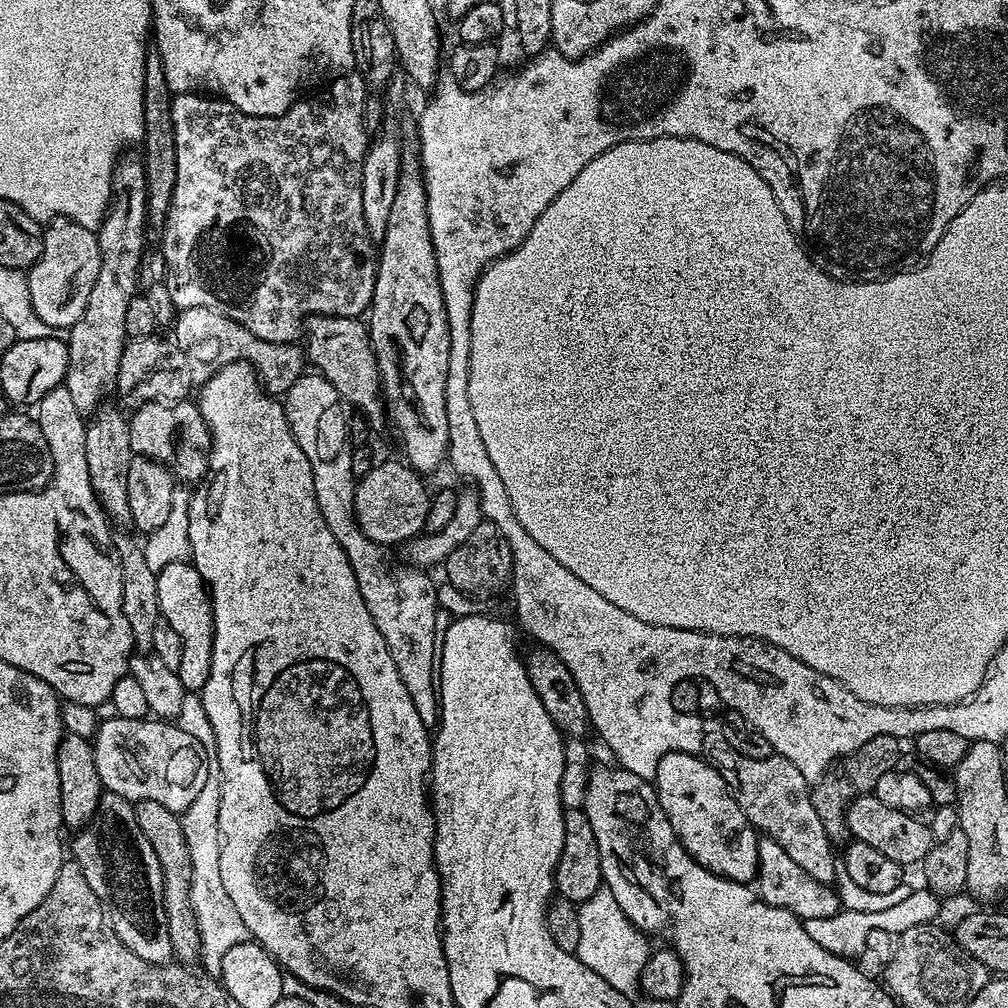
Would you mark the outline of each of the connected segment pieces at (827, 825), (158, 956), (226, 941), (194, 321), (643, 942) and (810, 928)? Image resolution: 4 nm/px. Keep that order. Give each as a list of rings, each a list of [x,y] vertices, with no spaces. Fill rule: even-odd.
[[[889,736],[870,738],[866,746],[828,765],[820,781],[811,785],[814,810],[818,810],[818,818],[833,842],[840,842],[840,839],[848,836],[848,823],[844,815],[848,813],[852,801],[859,796],[869,795],[875,789],[878,778],[882,778],[882,774],[893,771],[899,765],[896,763],[900,760],[900,748],[902,748],[901,741]]]
[[[101,791],[91,820],[70,840],[71,859],[82,866],[90,890],[98,894],[109,924],[131,952],[151,964],[167,964],[173,959],[170,930],[166,930],[166,910],[162,902],[164,879],[154,846],[138,830],[133,801],[113,792]]]
[[[212,758],[207,761],[208,785],[190,802],[190,806],[180,816],[182,834],[186,834],[186,846],[190,848],[190,906],[194,908],[194,918],[200,930],[200,952],[203,971],[213,979],[219,979],[221,974],[221,960],[226,951],[243,943],[247,939],[247,928],[242,922],[230,894],[226,894],[226,886],[222,886],[222,870],[218,870],[220,857],[220,827],[218,826],[218,806],[220,805],[220,767]]]
[[[206,306],[182,308],[178,315],[174,342],[182,354],[186,354],[186,362],[190,362],[193,381],[209,380],[222,366],[244,360],[256,372],[264,391],[269,396],[280,398],[288,393],[290,386],[294,386],[300,376],[305,375],[306,356],[299,343],[266,342],[250,334],[250,330],[238,322],[226,318],[226,314],[218,314],[218,310],[210,310]]]
[[[606,886],[600,887],[585,904],[579,905],[579,910],[578,934],[580,937],[578,938],[578,950],[574,955],[587,968],[594,970],[594,974],[606,978],[606,982],[610,982],[610,986],[614,986],[614,990],[629,994],[635,993],[638,988],[640,972],[646,966],[650,955],[649,937],[639,928],[634,927],[626,918],[626,914],[622,914],[618,902],[614,902],[614,894],[610,894],[610,890]]]
[[[921,888],[921,890],[916,890],[898,902],[880,910],[847,910],[847,908],[842,908],[830,918],[806,919],[802,923],[806,934],[809,934],[810,938],[818,943],[818,946],[822,946],[824,950],[828,950],[836,956],[854,960],[865,950],[868,940],[874,932],[886,932],[893,934],[893,936],[899,936],[906,930],[913,929],[914,926],[937,921],[940,904],[942,902],[938,896],[927,888]]]

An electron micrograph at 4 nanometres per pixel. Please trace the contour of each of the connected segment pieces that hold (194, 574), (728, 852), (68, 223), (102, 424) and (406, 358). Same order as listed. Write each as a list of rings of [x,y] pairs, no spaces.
[[[183,560],[170,562],[156,574],[158,582],[158,606],[161,617],[174,628],[182,644],[181,662],[176,669],[185,693],[203,693],[206,678],[210,678],[210,662],[214,650],[214,614],[212,613],[212,596],[202,574],[198,574],[196,565]]]
[[[671,752],[658,762],[654,787],[677,840],[691,859],[713,876],[725,876],[739,884],[755,881],[758,833],[718,770],[711,768],[699,755]]]
[[[53,219],[44,228],[42,254],[26,272],[34,314],[38,314],[46,326],[54,326],[57,330],[71,328],[78,318],[82,318],[82,310],[86,310],[86,298],[90,298],[90,290],[94,290],[99,265],[96,232],[86,226],[78,226],[78,222],[73,220]]]
[[[101,403],[87,421],[86,466],[90,466],[90,486],[96,500],[113,525],[131,525],[130,501],[126,495],[126,478],[130,474],[130,462],[134,455],[130,446],[129,417],[123,416],[114,405]]]
[[[415,151],[403,153],[400,161],[400,177],[398,178],[398,195],[394,198],[394,206],[390,210],[390,222],[386,226],[384,239],[378,244],[378,263],[376,265],[376,281],[374,282],[374,294],[372,295],[372,306],[366,316],[368,333],[372,339],[372,349],[376,355],[376,365],[380,371],[380,386],[382,399],[386,405],[386,416],[392,420],[392,428],[400,439],[400,448],[404,451],[403,459],[411,467],[421,474],[432,472],[441,463],[445,463],[448,455],[448,427],[446,426],[446,370],[450,362],[450,326],[446,318],[446,306],[444,305],[444,285],[438,278],[438,266],[434,246],[430,238],[430,226],[426,214],[426,190],[424,189],[424,173],[420,170],[420,162]]]

